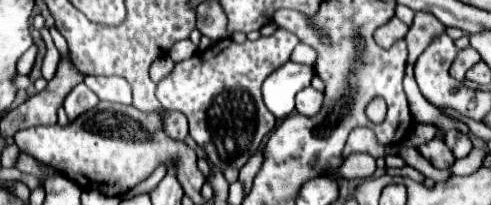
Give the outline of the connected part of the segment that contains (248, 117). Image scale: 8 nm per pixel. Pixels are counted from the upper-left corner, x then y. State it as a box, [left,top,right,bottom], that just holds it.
[156,29,298,171]

